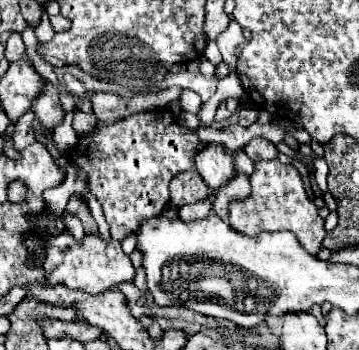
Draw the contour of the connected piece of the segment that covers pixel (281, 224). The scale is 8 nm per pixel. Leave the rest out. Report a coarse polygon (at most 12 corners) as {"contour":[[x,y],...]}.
{"contour":[[279,160],[257,162],[253,192],[229,204],[245,236],[289,230],[313,256],[323,218],[301,174]]}

